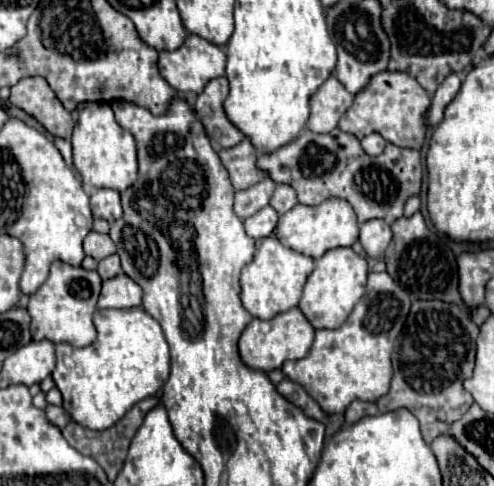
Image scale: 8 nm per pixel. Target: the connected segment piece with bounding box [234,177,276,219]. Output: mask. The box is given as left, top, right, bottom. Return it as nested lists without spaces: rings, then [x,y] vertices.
[[[266,177],[264,181],[260,181],[248,189],[236,191],[236,199],[234,199],[236,215],[240,219],[248,219],[250,215],[254,215],[262,207],[266,207],[274,193],[274,187],[276,187],[276,183],[270,177]]]

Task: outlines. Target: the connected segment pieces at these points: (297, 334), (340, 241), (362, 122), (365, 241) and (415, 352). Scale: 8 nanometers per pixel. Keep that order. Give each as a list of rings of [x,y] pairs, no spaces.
[[[298,307],[278,313],[276,317],[266,321],[254,317],[240,337],[240,343],[238,343],[240,357],[248,367],[268,373],[272,369],[280,369],[282,363],[288,359],[302,359],[312,347],[314,333],[316,329],[310,325],[310,321],[304,317],[304,313]]]
[[[328,199],[320,205],[294,205],[290,211],[280,215],[276,237],[282,245],[308,255],[312,259],[322,257],[328,249],[334,247],[350,247],[358,239],[358,221],[354,209],[344,199]]]
[[[380,71],[370,77],[368,85],[364,85],[356,95],[350,109],[340,117],[338,129],[352,133],[362,139],[370,133],[380,133],[386,141],[398,147],[420,149],[424,143],[424,113],[430,107],[430,95],[422,91],[422,85],[406,73],[400,71]]]
[[[370,219],[360,225],[360,243],[368,257],[372,259],[382,257],[390,241],[392,241],[392,231],[386,221]]]
[[[414,301],[406,325],[394,343],[392,387],[388,395],[378,401],[380,409],[394,411],[406,407],[420,421],[426,443],[446,433],[448,425],[458,421],[474,403],[470,393],[464,391],[462,381],[474,371],[476,335],[478,327],[462,307],[442,301]]]

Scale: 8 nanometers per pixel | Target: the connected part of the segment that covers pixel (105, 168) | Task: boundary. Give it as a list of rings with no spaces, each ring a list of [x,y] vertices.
[[[108,103],[84,105],[72,133],[72,153],[74,167],[78,169],[86,187],[110,187],[116,191],[124,191],[126,187],[130,187],[130,183],[134,183],[138,175],[134,137],[116,123]]]

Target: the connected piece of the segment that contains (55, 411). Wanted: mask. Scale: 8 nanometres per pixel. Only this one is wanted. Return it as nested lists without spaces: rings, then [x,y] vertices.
[[[48,405],[48,407],[46,407],[46,415],[48,415],[50,423],[58,425],[60,429],[62,429],[62,427],[66,427],[66,425],[68,425],[68,421],[70,421],[70,415],[68,415],[62,407],[56,407],[56,405]]]

